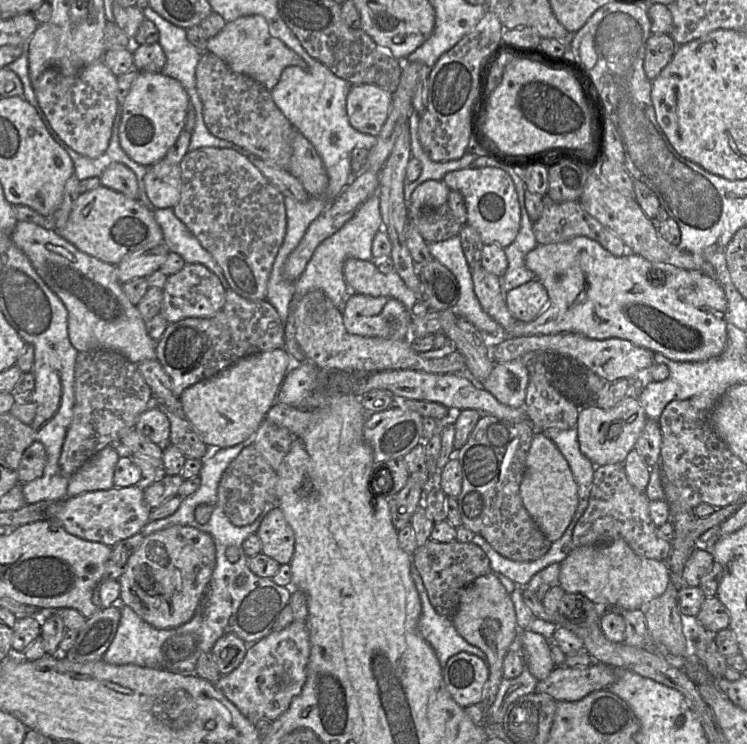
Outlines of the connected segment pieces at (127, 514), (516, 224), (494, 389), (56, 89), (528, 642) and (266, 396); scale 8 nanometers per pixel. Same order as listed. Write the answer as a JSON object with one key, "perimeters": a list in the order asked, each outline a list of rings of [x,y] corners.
{"perimeters":[[[[137,485],[113,486],[108,490],[84,492],[74,497],[67,497],[54,519],[72,535],[114,547],[119,541],[140,533],[150,521],[151,510],[144,500],[144,490]]],[[[495,167],[466,168],[447,173],[443,182],[450,190],[463,195],[467,209],[466,223],[479,233],[484,245],[496,244],[505,248],[515,240],[521,225],[521,209],[515,185],[507,172]]],[[[519,359],[494,365],[481,387],[490,392],[500,403],[523,407],[530,380],[529,369]]],[[[103,60],[83,67],[76,75],[65,75],[57,68],[44,70],[36,82],[37,102],[59,137],[80,155],[97,158],[108,148],[118,110],[117,76]]],[[[529,630],[521,631],[519,638],[526,669],[538,681],[546,679],[556,667],[550,652],[551,641]]],[[[284,349],[241,359],[214,377],[185,388],[179,396],[182,413],[211,449],[249,442],[277,402],[279,388],[290,370],[291,362],[292,357]]]]}

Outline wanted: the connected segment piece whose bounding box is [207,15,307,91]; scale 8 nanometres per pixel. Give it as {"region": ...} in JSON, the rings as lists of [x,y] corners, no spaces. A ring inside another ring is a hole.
{"region":[[[260,15],[242,16],[227,22],[215,37],[208,40],[207,50],[224,60],[234,72],[252,77],[269,91],[277,85],[286,67],[307,66],[300,56],[271,35],[265,18]]]}

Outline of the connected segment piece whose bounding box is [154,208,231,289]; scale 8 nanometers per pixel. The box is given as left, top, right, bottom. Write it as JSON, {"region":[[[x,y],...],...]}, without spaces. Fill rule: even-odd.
{"region":[[[159,208],[154,217],[163,234],[163,244],[169,251],[179,254],[185,263],[198,263],[207,267],[220,280],[224,289],[231,289],[221,268],[204,249],[187,226],[174,214],[173,208]]]}

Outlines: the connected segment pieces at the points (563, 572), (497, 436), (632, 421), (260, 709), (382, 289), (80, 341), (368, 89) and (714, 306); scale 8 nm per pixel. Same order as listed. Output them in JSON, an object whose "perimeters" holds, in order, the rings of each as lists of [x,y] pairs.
{"perimeters":[[[[623,540],[609,544],[572,548],[560,563],[558,584],[565,593],[582,594],[597,606],[619,608],[618,610],[644,609],[653,599],[662,595],[671,583],[671,574],[665,561],[649,559],[636,554]]],[[[482,415],[464,446],[454,455],[460,464],[462,474],[462,488],[456,498],[462,525],[481,535],[496,552],[513,561],[537,560],[547,553],[552,543],[528,514],[519,493],[533,435],[533,425],[530,420],[512,422],[491,415]]],[[[627,396],[609,409],[601,409],[595,404],[582,407],[576,422],[580,451],[595,466],[624,463],[629,452],[635,448],[647,419],[644,409],[634,397]]],[[[294,620],[283,630],[273,630],[259,641],[249,644],[240,665],[229,674],[221,675],[213,685],[253,724],[263,718],[274,721],[302,691],[310,650],[306,622]]],[[[349,258],[344,263],[343,273],[349,290],[355,294],[393,298],[401,302],[408,311],[418,302],[416,294],[405,285],[395,270],[389,274],[382,274],[374,262]]],[[[18,221],[11,239],[66,307],[68,337],[78,352],[107,349],[122,354],[133,363],[156,357],[156,341],[148,335],[146,321],[137,306],[123,292],[115,265],[80,251],[54,229],[31,222]]],[[[375,84],[352,85],[347,96],[349,122],[357,131],[378,136],[392,105],[392,93]]],[[[582,236],[562,243],[537,245],[526,255],[525,265],[545,287],[549,303],[533,321],[516,321],[505,331],[507,338],[563,332],[598,340],[620,338],[671,360],[685,362],[706,361],[719,356],[726,347],[727,298],[719,282],[704,272],[676,266],[666,270],[633,253],[617,257],[598,242]]]]}

